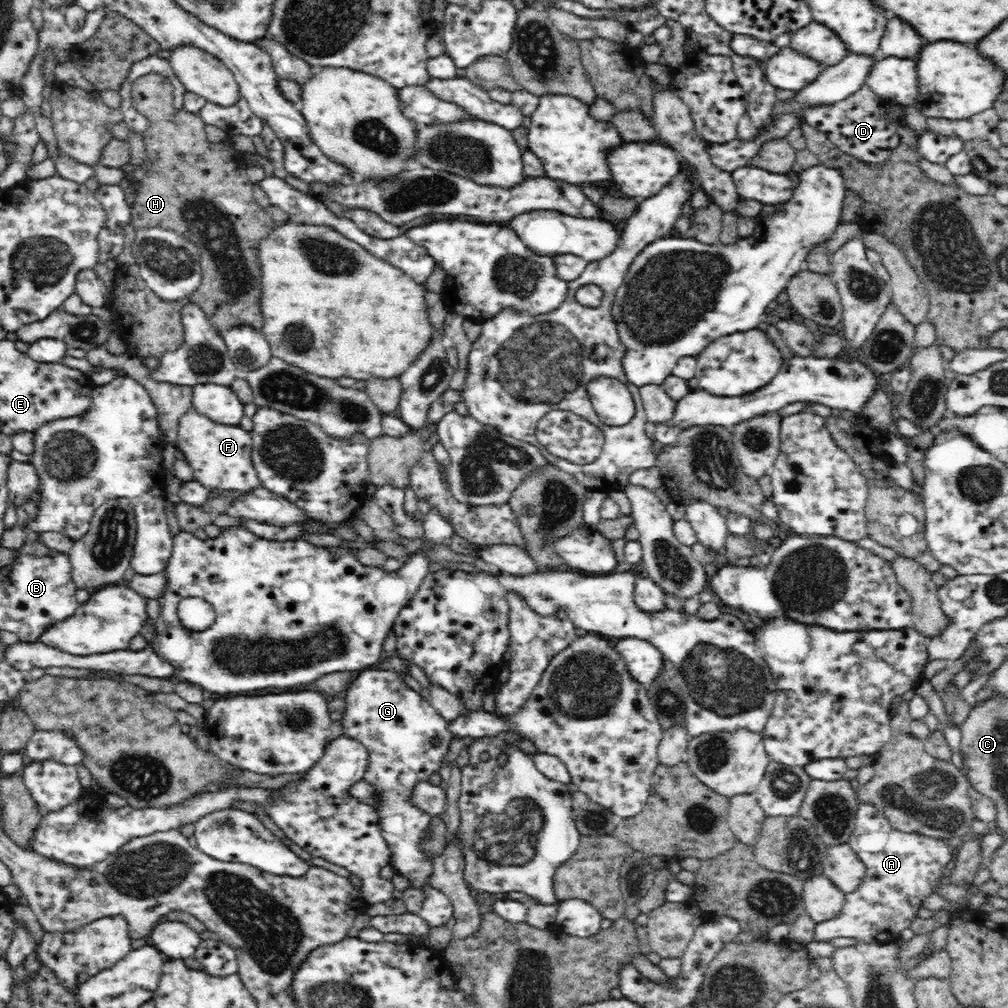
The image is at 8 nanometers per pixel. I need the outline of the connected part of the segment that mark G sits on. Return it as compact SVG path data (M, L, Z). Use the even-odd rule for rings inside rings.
M392 670L360 672L346 688L343 699L345 711L340 719L342 736L359 740L369 752L369 766L363 779L377 792L374 808L378 813L380 834L391 852L388 866L398 875L407 878L408 888L424 891L424 900L418 914L429 926L442 926L452 918L453 904L429 882L433 874L433 858L421 850L421 836L433 816L412 805L412 794L416 784L427 781L439 772L445 759L449 758L454 739L449 722ZM434 736L440 739L437 747L432 746Z

